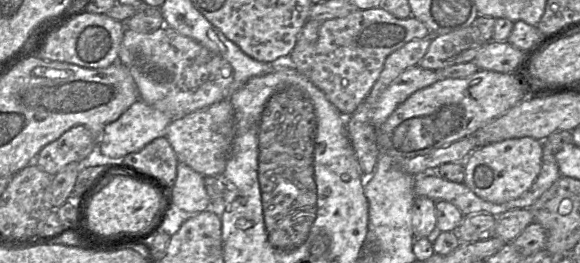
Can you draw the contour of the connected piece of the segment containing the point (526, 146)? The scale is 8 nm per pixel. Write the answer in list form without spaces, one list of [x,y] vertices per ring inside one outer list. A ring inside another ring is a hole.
[[[531,137],[511,138],[475,149],[464,161],[464,183],[477,196],[492,203],[520,197],[537,179],[542,165],[544,144]]]

